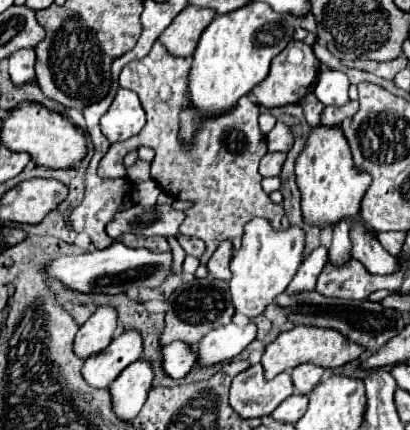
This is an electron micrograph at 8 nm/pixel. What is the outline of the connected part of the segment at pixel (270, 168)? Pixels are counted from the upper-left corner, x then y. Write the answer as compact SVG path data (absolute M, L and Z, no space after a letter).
M267 153L259 165L261 177L277 177L281 173L283 161L285 161L285 153Z

